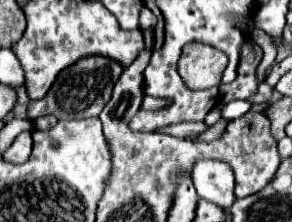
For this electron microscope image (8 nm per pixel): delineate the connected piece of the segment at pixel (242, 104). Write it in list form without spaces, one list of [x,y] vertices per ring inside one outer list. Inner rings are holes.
[[[230,101],[226,103],[226,107],[222,109],[222,117],[232,121],[232,119],[238,119],[242,117],[244,113],[248,113],[248,101]]]

